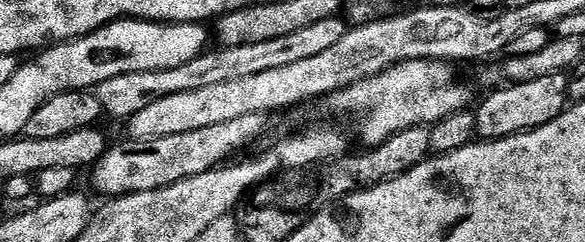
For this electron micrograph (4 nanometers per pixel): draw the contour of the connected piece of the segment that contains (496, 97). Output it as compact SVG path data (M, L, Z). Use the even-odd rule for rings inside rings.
M564 73L545 74L545 78L533 78L533 82L507 84L491 90L487 97L474 109L476 118L475 135L480 141L500 140L513 134L528 132L553 122L569 107L567 90L568 77Z

